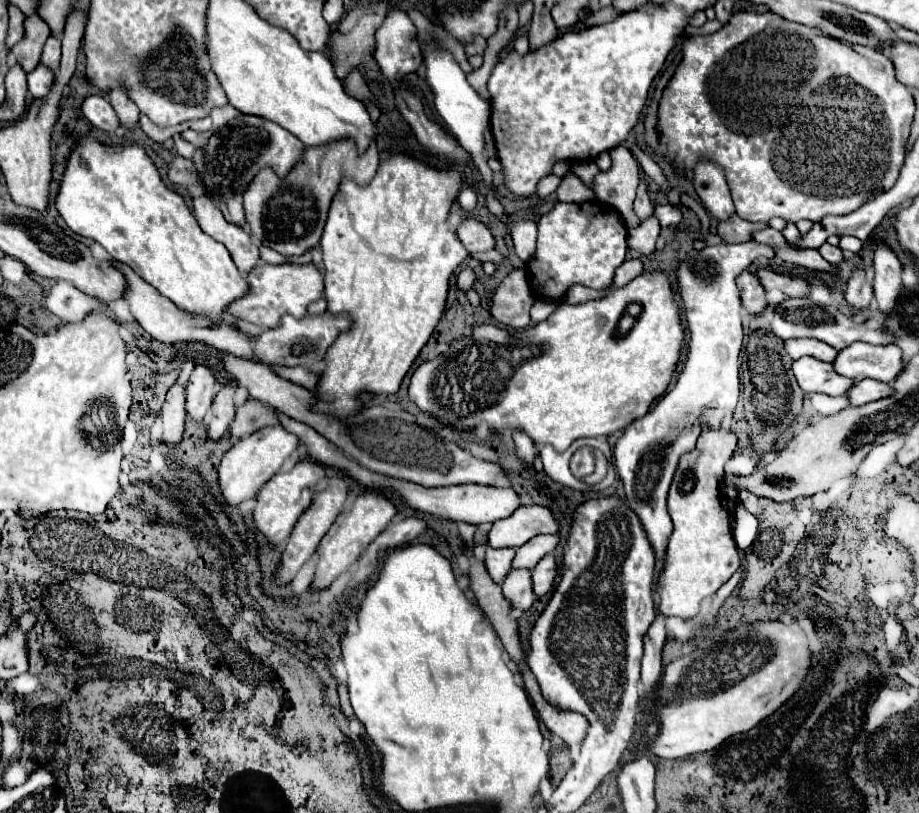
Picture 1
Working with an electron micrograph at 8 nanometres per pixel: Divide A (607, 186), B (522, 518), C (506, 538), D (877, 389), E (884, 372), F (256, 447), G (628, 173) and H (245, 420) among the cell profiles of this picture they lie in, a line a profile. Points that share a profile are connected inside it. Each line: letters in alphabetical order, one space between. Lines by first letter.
A G
B C
D
E
F
H

